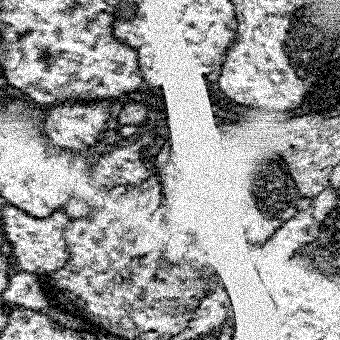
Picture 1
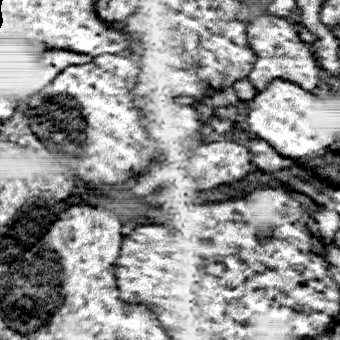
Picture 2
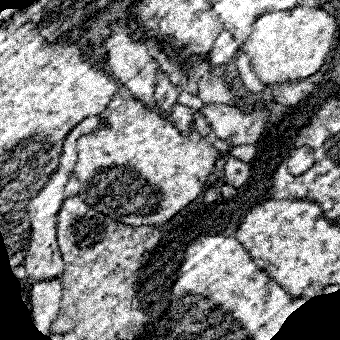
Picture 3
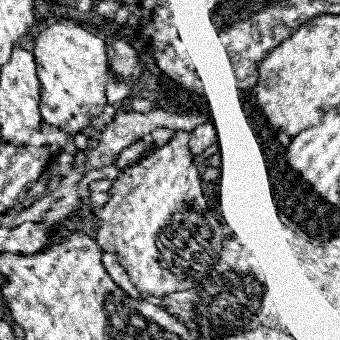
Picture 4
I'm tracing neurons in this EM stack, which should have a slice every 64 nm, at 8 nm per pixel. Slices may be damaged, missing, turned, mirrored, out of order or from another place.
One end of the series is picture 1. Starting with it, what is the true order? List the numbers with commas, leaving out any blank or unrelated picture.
1, 2, 3, 4

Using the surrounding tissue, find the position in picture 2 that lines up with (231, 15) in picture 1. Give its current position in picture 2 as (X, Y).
(118, 277)

